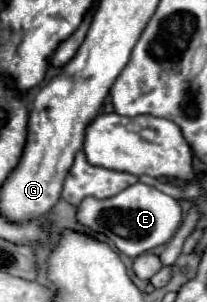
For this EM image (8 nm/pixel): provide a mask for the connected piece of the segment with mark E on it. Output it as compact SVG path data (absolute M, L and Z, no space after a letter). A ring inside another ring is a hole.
M135 182L117 196L105 200L87 196L77 208L77 222L93 234L105 234L119 252L135 258L173 238L177 226L181 224L181 206L179 200L163 194L161 190Z

